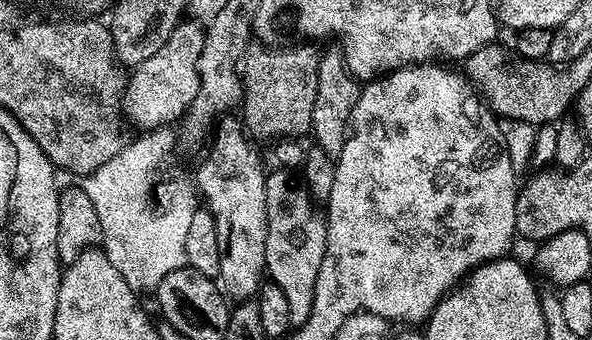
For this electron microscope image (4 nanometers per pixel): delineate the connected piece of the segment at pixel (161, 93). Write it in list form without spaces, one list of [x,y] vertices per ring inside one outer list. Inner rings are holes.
[[[182,21],[171,32],[169,39],[159,49],[159,53],[151,53],[147,61],[138,67],[132,68],[125,84],[123,96],[123,115],[137,127],[142,127],[142,132],[148,133],[154,129],[165,129],[177,118],[184,116],[192,107],[199,89],[199,53],[203,51],[205,32],[202,24],[197,21]]]

